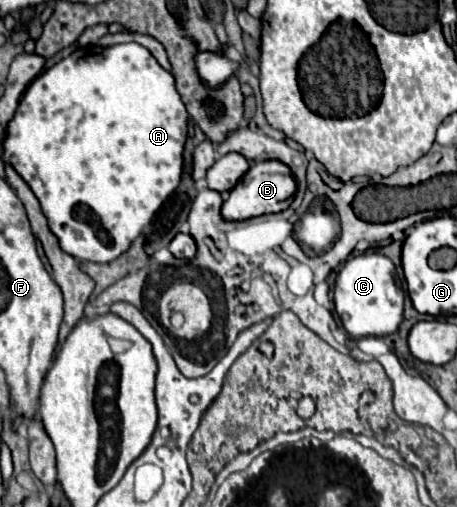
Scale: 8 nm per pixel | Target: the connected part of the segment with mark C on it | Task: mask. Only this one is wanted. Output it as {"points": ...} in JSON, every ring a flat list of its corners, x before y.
{"points":[[365,252,351,256,335,280,335,310,343,322,343,328,353,338,363,336,389,336,397,332,403,320,403,290,395,282,395,264,379,254]]}

